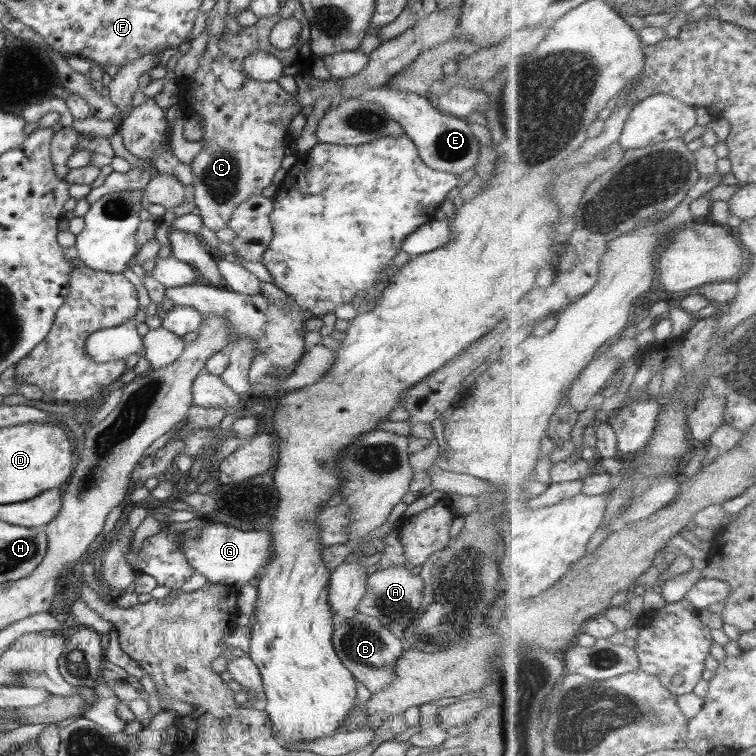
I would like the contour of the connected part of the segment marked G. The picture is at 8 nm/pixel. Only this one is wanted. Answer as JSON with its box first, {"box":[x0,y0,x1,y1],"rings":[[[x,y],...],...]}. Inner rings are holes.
{"box":[180,522,270,585],"rings":[[[210,522],[204,527],[193,527],[182,533],[180,537],[181,552],[194,568],[194,572],[202,574],[214,584],[245,585],[253,584],[268,563],[270,553],[270,532],[233,527],[222,523]]]}

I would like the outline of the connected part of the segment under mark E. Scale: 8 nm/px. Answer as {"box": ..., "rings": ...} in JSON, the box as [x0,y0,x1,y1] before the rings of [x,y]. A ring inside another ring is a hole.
{"box":[360,85,483,175],"rings":[[[387,85],[366,89],[360,96],[368,102],[380,104],[392,120],[400,123],[408,139],[416,145],[420,159],[426,166],[460,175],[476,164],[483,137],[471,121],[443,113],[427,96],[390,89]]]}

